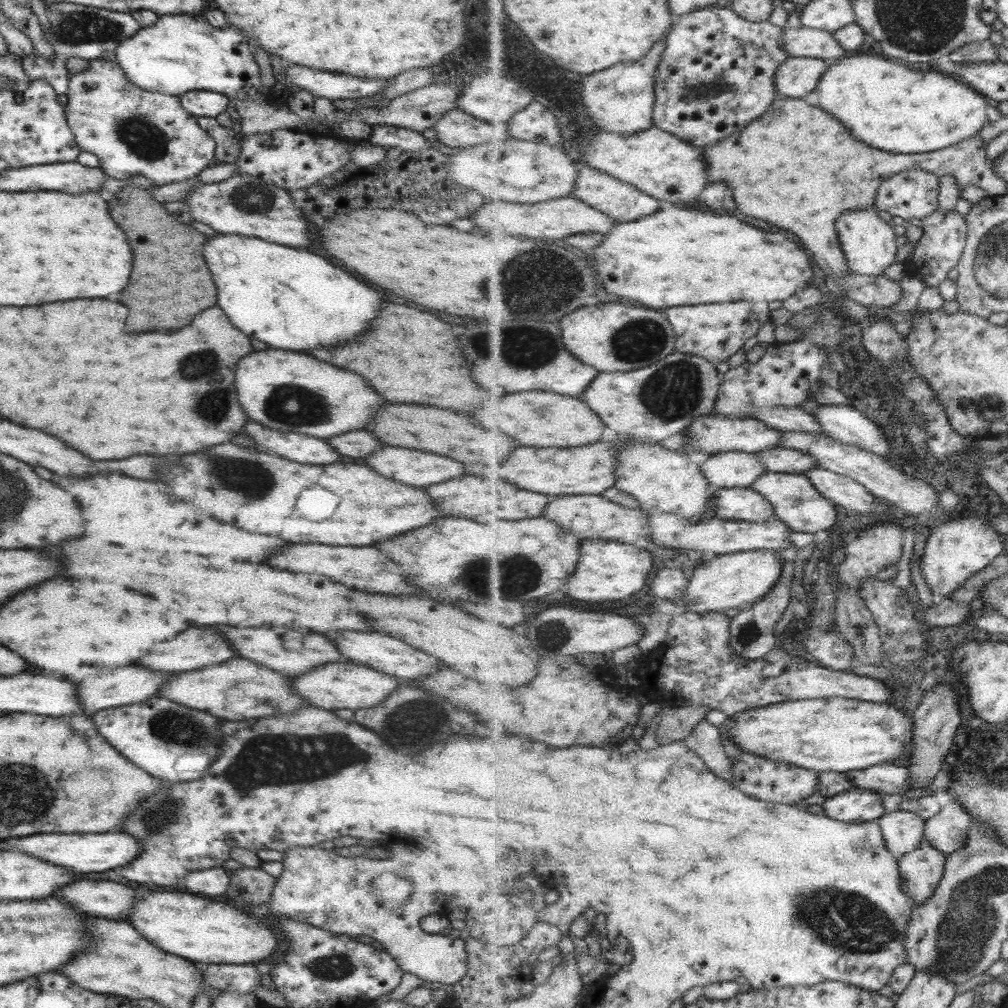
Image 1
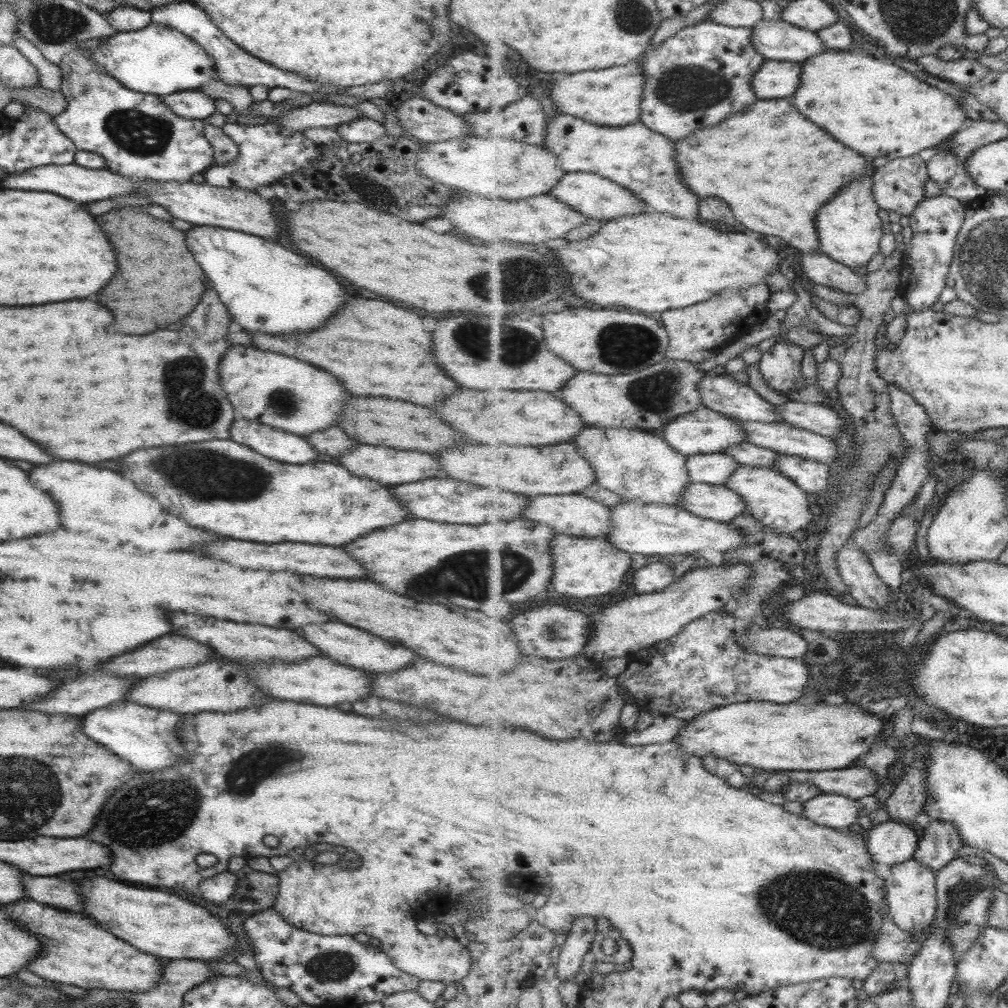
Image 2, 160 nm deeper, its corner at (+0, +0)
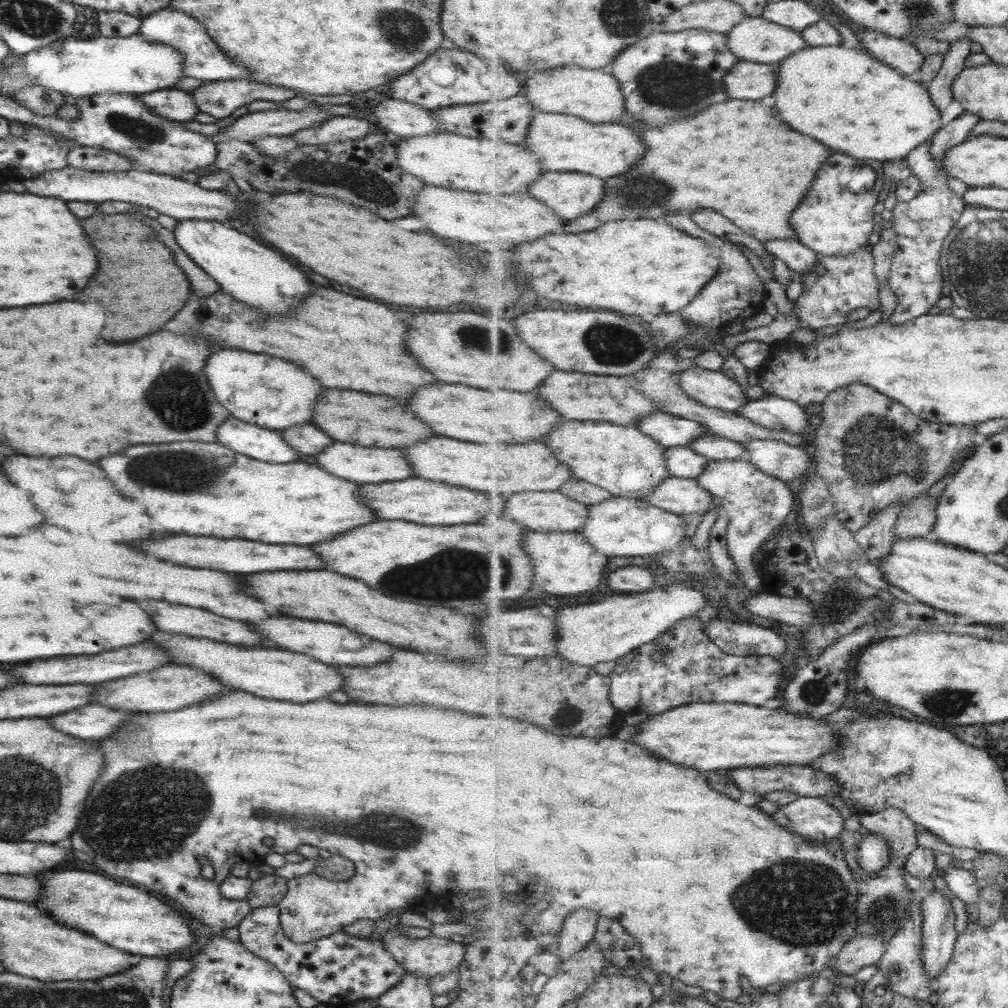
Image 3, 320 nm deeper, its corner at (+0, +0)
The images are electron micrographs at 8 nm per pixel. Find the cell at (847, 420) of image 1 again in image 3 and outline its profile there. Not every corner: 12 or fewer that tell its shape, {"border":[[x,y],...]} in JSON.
{"border":[[763,396],[739,415],[773,430],[804,433],[809,414],[795,400]]}

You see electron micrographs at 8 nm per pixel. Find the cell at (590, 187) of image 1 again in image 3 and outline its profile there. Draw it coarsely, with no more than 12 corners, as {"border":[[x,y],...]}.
{"border":[[546,171],[526,192],[568,222],[597,210],[606,179]]}

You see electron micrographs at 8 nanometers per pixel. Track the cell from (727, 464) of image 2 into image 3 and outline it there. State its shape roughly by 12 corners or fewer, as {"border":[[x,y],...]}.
{"border":[[668,447],[669,472],[696,479],[711,459],[689,447]]}

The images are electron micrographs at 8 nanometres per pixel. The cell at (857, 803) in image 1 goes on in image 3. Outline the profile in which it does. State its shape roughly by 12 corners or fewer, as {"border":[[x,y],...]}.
{"border":[[799,797],[772,814],[789,832],[837,839],[845,819],[821,797]]}

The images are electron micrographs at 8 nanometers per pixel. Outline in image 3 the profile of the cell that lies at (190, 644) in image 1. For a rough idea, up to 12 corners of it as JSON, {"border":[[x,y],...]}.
{"border":[[149,642],[31,660],[9,670],[19,684],[97,684],[167,664]]}

